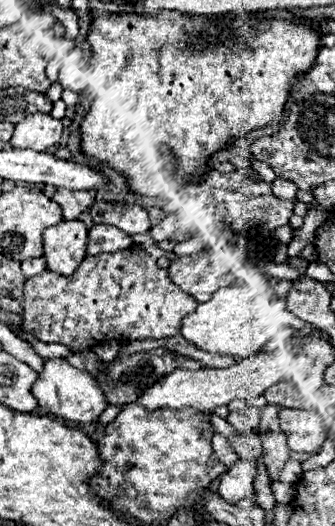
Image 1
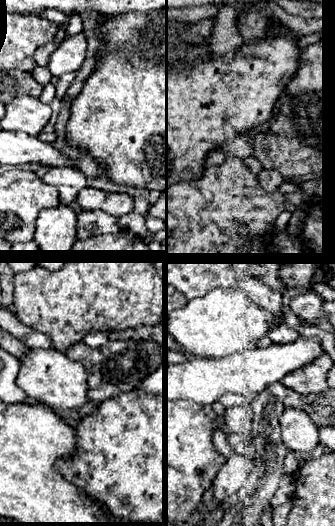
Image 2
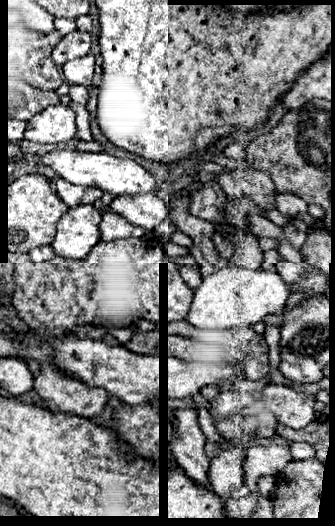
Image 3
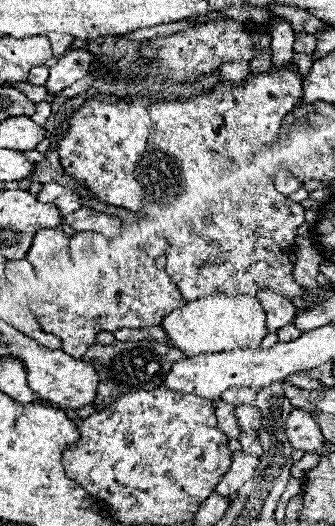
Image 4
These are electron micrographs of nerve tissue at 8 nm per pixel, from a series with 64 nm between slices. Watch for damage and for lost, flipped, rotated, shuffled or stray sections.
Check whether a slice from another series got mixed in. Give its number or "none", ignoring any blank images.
none

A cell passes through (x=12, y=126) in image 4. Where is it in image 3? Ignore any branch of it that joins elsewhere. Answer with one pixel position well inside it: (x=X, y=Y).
(x=57, y=125)

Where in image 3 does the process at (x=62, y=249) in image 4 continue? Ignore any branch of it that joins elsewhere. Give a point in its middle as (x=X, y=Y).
(x=79, y=230)

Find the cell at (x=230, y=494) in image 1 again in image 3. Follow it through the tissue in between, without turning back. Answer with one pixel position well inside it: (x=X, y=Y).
(x=228, y=472)

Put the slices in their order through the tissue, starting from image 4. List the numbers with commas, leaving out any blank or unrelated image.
4, 2, 1, 3

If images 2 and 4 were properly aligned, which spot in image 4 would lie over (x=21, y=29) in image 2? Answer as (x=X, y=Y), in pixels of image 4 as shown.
(x=18, y=46)

